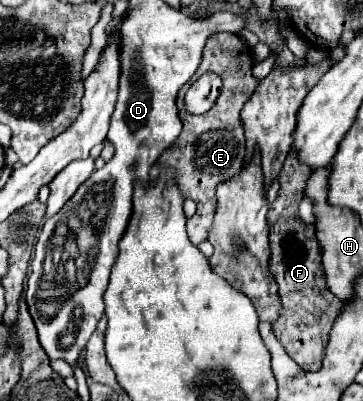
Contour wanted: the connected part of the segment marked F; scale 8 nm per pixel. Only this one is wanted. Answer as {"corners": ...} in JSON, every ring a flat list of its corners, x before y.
{"corners":[[288,152,286,162,280,172,280,194,270,204,268,226,270,226,270,244,272,244,272,262,270,272,278,278,282,314,272,324,274,336,282,342,286,354,306,372,320,370,324,360,324,348,328,344,330,330,342,308,340,300,328,292,324,280,324,266,320,258,320,248,314,236,314,228,306,226,298,216,298,204,304,196,304,186,308,178,308,168,296,160,296,152]]}

